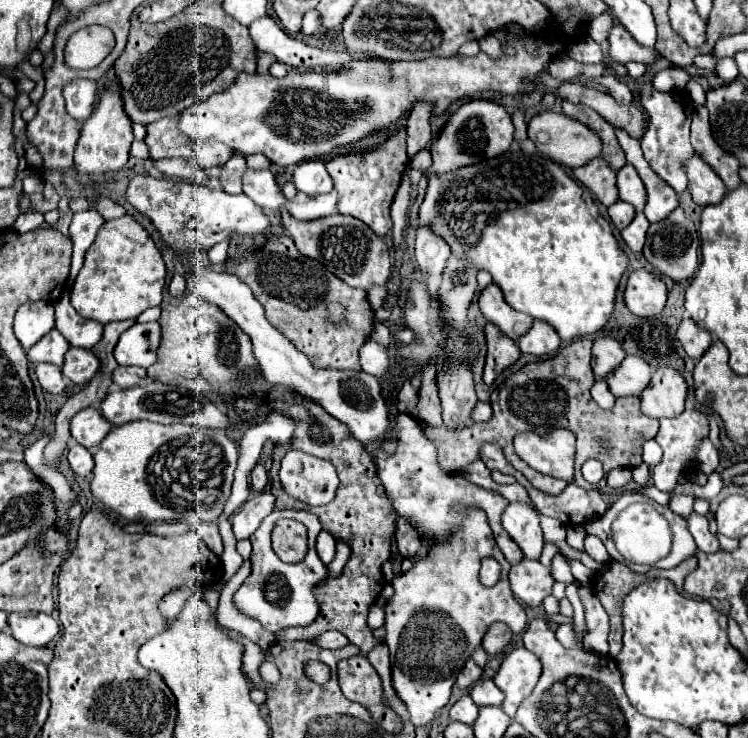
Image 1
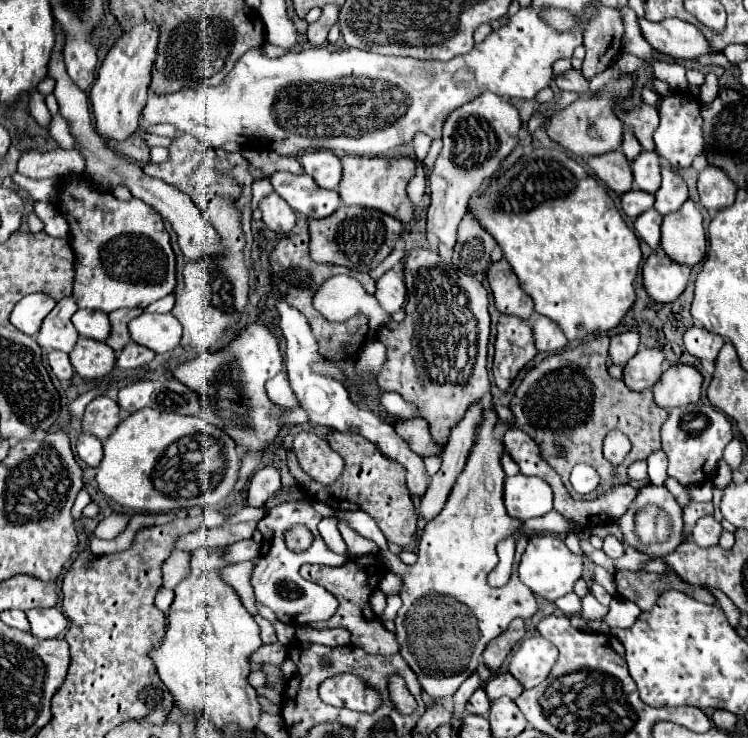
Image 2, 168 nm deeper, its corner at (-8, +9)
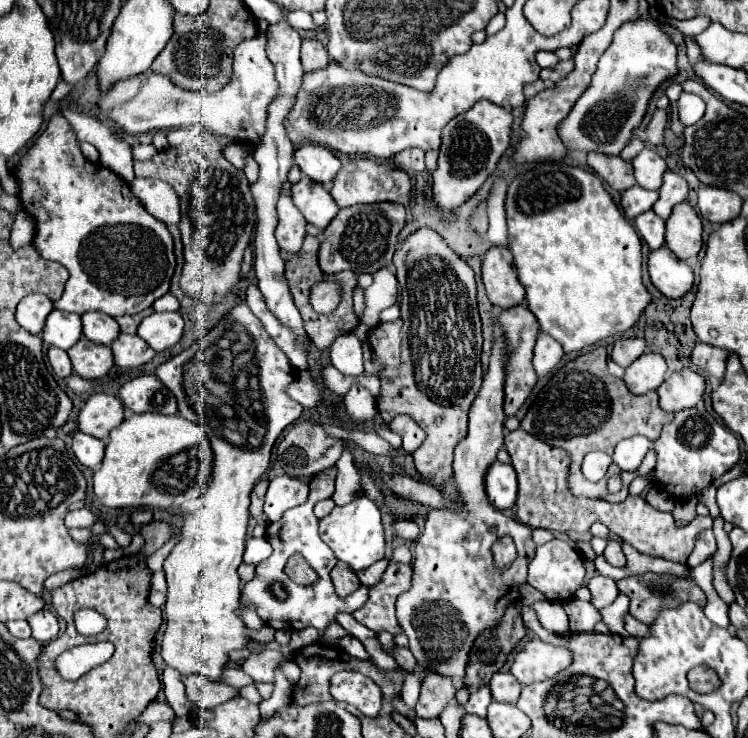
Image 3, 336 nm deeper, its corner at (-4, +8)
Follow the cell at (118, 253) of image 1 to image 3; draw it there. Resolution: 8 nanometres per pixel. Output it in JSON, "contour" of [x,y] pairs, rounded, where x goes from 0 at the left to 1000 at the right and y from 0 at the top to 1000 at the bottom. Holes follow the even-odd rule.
{"contour":[[[83,154],[70,157],[61,179],[29,211],[29,217],[16,230],[16,238],[21,241],[27,255],[24,266],[29,282],[45,295],[48,304],[43,331],[59,350],[86,358],[94,369],[83,404],[72,409],[78,420],[112,425],[120,423],[120,417],[126,420],[126,415],[131,415],[131,423],[155,431],[190,423],[193,417],[203,415],[209,404],[219,401],[227,393],[227,377],[235,363],[235,350],[230,317],[225,314],[222,304],[195,287],[187,271],[176,263],[168,244],[144,230],[139,222],[112,214],[107,192],[94,165]]]}

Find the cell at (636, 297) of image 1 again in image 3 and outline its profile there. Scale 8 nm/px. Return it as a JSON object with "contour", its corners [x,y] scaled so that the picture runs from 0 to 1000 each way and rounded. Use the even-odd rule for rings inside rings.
{"contour":[[[890,333],[869,341],[866,371],[872,385],[890,404],[912,404],[917,396],[925,393],[928,385],[925,363],[914,352],[904,350]]]}

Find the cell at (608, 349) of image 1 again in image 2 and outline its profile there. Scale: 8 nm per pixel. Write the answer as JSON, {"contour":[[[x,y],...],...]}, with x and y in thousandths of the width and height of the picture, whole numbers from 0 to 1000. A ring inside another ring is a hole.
{"contour":[[[848,449],[818,454],[816,457],[816,470],[813,470],[813,481],[816,481],[818,492],[834,495],[845,481],[850,481],[853,465],[856,465],[856,457]]]}

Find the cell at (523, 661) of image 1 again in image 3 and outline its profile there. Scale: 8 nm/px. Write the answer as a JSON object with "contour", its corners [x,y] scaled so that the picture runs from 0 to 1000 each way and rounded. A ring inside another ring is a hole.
{"contour":[[[711,864],[687,889],[682,911],[693,919],[693,924],[711,927],[741,919],[746,911],[759,905],[759,900],[765,900],[765,883],[759,883],[759,878]]]}

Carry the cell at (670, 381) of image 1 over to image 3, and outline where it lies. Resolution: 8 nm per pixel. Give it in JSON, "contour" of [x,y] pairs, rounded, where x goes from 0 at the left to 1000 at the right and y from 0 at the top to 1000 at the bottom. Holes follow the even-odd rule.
{"contour":[[[909,501],[896,504],[880,526],[882,553],[890,558],[909,558],[914,553],[930,550],[941,539],[944,515],[933,504]]]}

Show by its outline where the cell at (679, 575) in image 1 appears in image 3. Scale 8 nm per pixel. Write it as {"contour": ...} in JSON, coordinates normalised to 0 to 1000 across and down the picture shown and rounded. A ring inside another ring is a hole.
{"contour":[[[864,775],[856,780],[840,780],[826,786],[826,797],[842,810],[842,832],[861,846],[872,846],[872,837],[877,837],[880,829],[885,829],[888,824],[904,824],[912,816],[930,816],[936,824],[944,821],[944,805],[936,799],[936,794],[928,786],[914,786],[906,780]]]}

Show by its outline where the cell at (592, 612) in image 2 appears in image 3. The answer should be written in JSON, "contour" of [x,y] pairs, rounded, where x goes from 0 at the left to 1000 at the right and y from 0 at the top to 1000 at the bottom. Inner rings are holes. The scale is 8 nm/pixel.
{"contour":[[[829,805],[824,810],[824,818],[805,827],[805,843],[810,843],[816,856],[829,859],[829,862],[840,862],[840,856],[834,851],[834,829],[840,829],[840,810],[834,805]]]}

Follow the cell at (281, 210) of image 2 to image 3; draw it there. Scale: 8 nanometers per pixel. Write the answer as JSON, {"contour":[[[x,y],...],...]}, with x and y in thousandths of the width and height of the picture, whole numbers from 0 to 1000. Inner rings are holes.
{"contour":[[[377,263],[372,271],[372,306],[369,306],[369,325],[374,341],[380,347],[390,347],[401,341],[406,320],[409,320],[406,293],[390,276],[390,268],[385,263]]]}

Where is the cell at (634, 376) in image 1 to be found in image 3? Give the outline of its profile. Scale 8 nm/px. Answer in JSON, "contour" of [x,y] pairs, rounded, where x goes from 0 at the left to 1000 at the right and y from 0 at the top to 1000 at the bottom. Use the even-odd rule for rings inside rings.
{"contour":[[[864,477],[837,499],[834,518],[848,534],[877,528],[890,512],[890,488],[882,480]]]}

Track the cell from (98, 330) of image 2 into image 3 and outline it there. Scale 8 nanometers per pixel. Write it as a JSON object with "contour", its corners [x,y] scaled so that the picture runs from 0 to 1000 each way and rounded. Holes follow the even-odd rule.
{"contour":[[[115,423],[110,425],[110,442],[112,442],[112,455],[128,466],[147,469],[155,455],[160,453],[160,444],[155,434],[139,423]]]}

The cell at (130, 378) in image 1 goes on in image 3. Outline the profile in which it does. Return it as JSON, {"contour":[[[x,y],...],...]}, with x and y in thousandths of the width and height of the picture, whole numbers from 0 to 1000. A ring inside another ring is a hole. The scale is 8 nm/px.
{"contour":[[[160,453],[152,466],[152,491],[163,499],[182,499],[206,485],[206,474],[184,453]]]}

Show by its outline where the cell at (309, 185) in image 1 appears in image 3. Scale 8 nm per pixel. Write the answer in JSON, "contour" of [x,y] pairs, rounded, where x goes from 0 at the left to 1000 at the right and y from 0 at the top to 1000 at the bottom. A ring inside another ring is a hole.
{"contour":[[[404,195],[401,201],[396,201],[393,220],[414,244],[422,244],[428,249],[439,249],[457,225],[441,201],[433,201],[428,195]]]}

